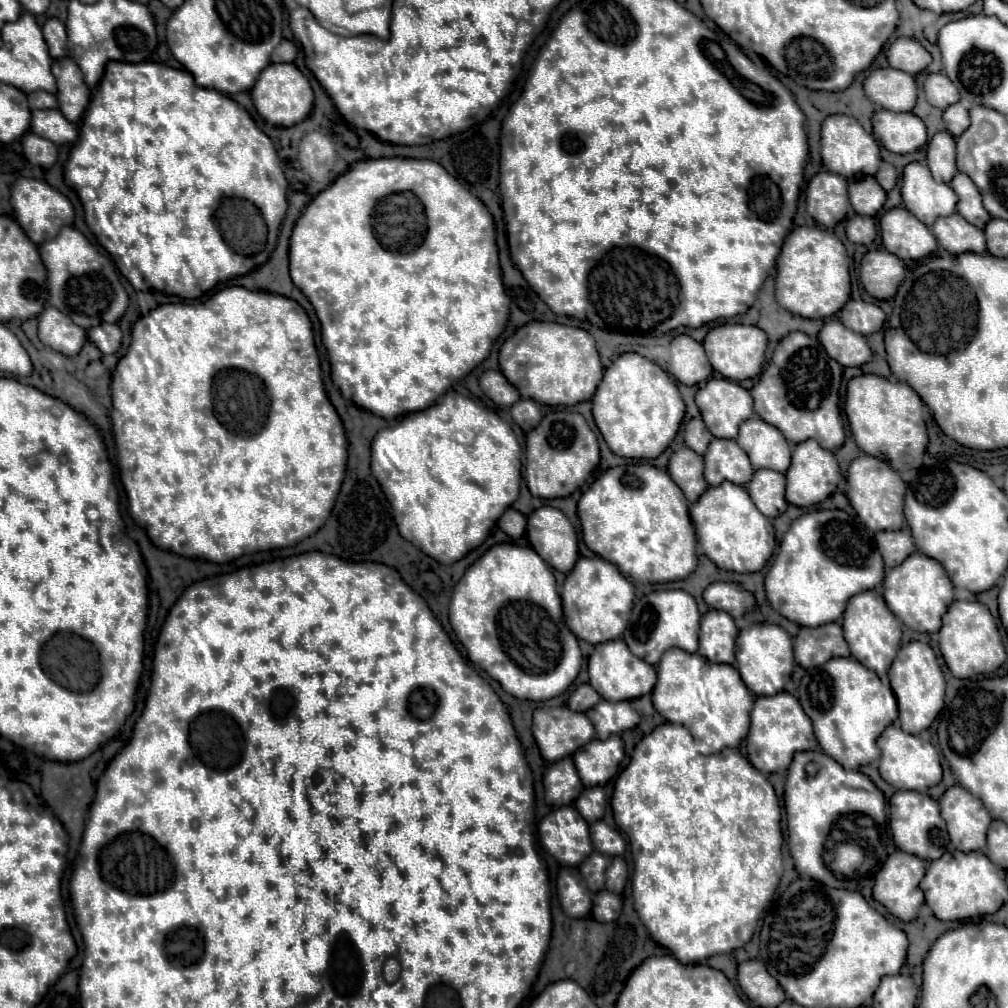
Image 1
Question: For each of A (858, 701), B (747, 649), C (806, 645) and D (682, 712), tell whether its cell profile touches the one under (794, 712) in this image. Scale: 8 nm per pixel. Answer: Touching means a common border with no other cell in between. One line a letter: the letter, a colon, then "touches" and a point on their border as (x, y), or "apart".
A: touches (809, 719)
B: touches (771, 695)
C: apart
D: touches (749, 719)

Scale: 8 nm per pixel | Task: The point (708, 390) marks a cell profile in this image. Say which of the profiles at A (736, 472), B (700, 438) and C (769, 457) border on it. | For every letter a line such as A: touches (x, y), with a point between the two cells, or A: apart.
A: touches (723, 438)
B: touches (706, 426)
C: touches (741, 422)

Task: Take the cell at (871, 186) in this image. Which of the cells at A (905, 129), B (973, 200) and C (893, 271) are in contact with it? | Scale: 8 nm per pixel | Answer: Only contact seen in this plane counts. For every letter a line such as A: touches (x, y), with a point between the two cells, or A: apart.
A: apart
B: apart
C: apart

